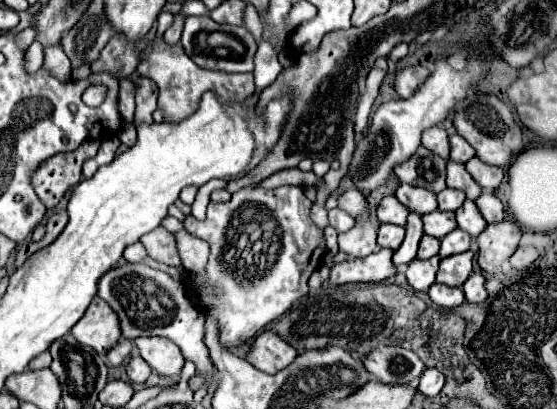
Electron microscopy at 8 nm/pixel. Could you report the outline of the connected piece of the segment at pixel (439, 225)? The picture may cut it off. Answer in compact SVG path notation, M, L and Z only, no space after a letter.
M435 210L435 212L431 212L431 214L425 214L425 216L423 216L423 226L425 226L425 234L441 240L445 234L449 234L451 230L457 228L455 212Z

